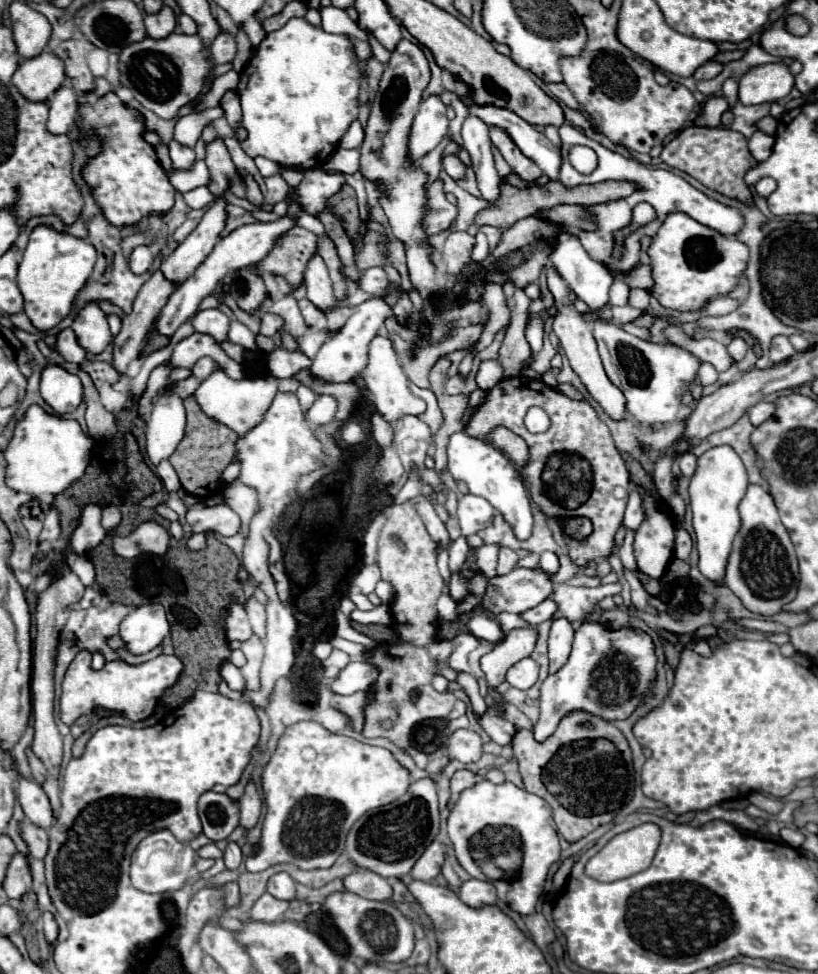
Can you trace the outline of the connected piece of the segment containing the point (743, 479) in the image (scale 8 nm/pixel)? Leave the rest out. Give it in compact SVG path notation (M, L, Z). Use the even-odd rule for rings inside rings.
M714 447L698 457L696 473L690 479L690 507L692 507L692 527L696 533L696 549L698 549L698 569L700 573L716 585L724 583L726 563L732 551L734 535L740 531L740 515L738 503L746 495L748 475L732 447Z

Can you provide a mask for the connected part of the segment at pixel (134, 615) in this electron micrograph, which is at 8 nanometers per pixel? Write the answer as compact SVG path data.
M160 603L136 607L120 625L120 637L132 655L142 655L156 649L168 633L170 625Z

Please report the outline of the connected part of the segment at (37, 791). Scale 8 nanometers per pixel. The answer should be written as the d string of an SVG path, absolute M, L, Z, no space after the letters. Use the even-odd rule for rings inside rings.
M18 777L16 797L18 797L18 803L22 805L22 811L28 821L32 821L34 825L44 827L44 829L48 829L54 823L50 801L38 783L34 783L26 777Z

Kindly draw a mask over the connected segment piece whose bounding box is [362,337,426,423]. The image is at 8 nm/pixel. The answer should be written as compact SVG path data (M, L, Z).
M374 337L370 343L370 351L368 351L368 365L362 371L362 379L366 381L368 391L372 393L372 403L376 405L378 413L384 417L384 421L394 423L404 415L420 415L426 409L426 403L418 397L414 397L408 389L408 377L404 375L396 353L392 349L392 341L386 337Z

